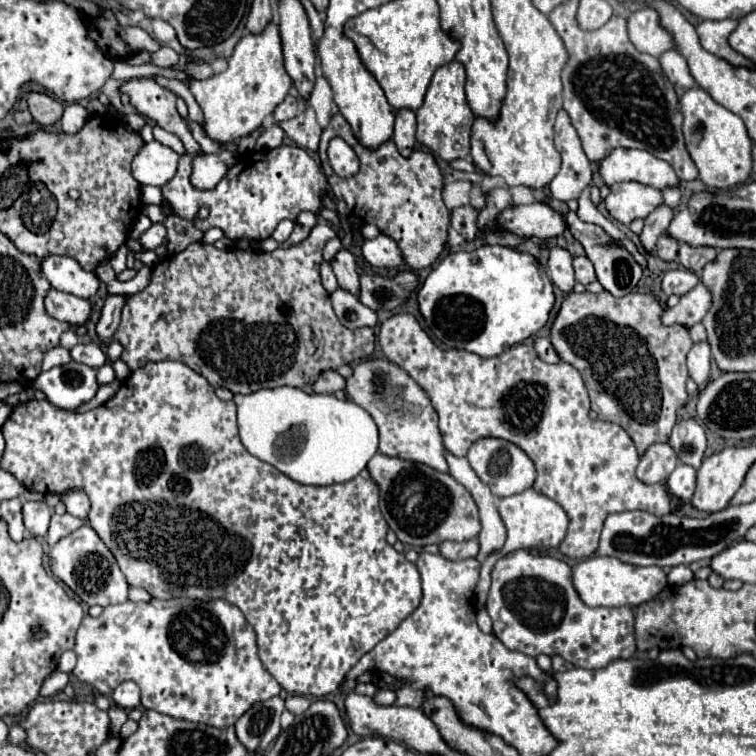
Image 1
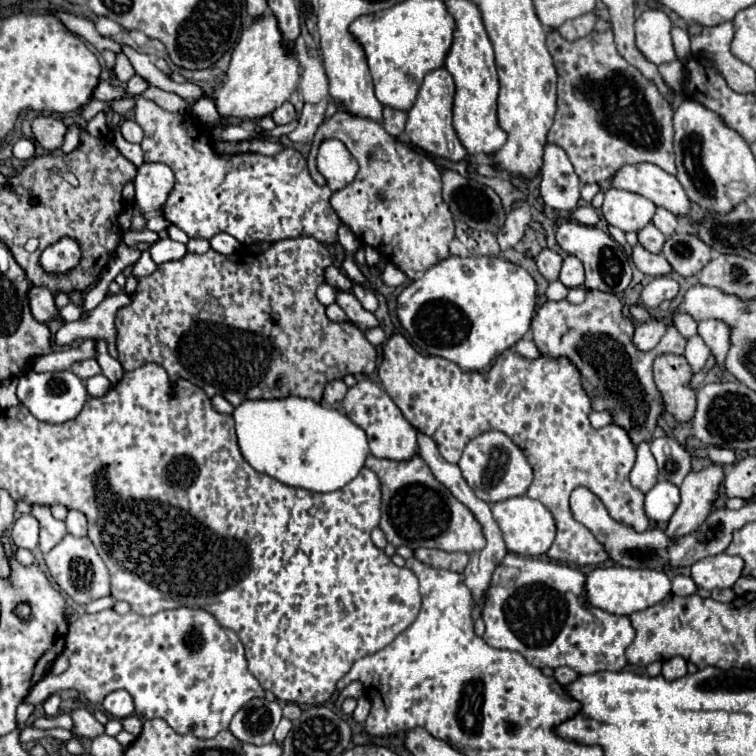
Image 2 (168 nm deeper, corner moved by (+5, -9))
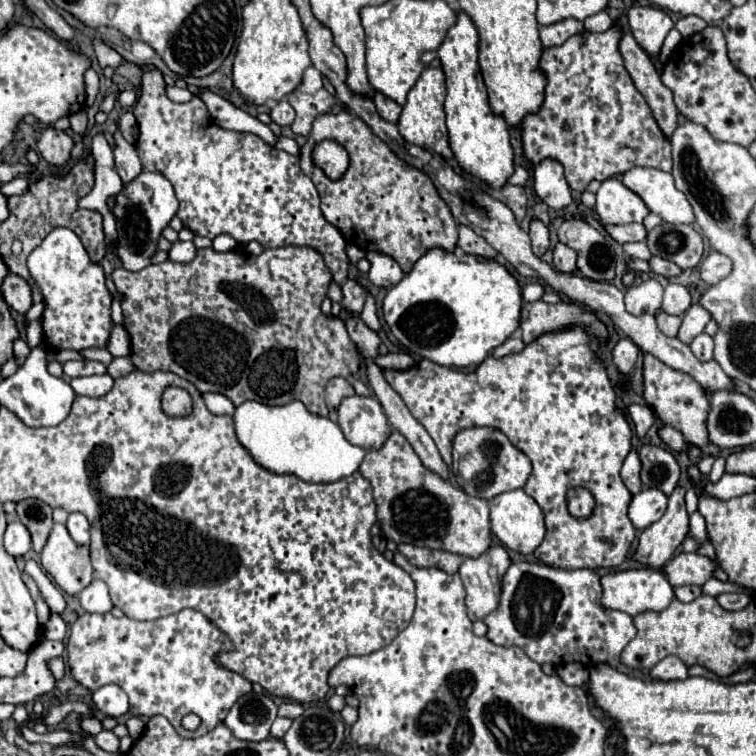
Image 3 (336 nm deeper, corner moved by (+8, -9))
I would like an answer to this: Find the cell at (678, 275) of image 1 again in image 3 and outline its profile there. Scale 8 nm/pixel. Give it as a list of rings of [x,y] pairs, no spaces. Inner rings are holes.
[[[649,278],[643,280],[641,284],[631,286],[625,292],[625,310],[633,316],[639,314],[655,314],[661,308],[661,300],[663,300],[663,286]]]

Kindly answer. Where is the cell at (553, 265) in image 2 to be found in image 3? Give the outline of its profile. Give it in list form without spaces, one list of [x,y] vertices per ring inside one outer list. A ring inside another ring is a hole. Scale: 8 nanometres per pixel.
[[[533,220],[531,228],[529,228],[529,236],[531,236],[531,246],[533,252],[537,256],[543,256],[543,252],[549,248],[549,230],[541,220]]]

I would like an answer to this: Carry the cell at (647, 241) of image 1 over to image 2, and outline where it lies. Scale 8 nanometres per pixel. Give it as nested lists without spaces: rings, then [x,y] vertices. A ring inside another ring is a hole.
[[[642,244],[634,246],[632,262],[640,272],[644,272],[648,276],[666,276],[672,272],[672,266],[668,264],[668,260],[662,254],[652,254]]]

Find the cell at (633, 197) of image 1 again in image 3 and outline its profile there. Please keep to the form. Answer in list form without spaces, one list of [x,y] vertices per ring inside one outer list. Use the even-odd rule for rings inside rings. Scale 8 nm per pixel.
[[[607,178],[597,190],[595,212],[605,224],[631,224],[643,222],[649,214],[645,202],[631,192],[619,178]]]

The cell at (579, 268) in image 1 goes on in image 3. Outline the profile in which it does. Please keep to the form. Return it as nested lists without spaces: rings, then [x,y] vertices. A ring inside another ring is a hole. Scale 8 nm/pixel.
[[[561,242],[555,244],[555,248],[553,248],[553,266],[555,266],[555,270],[575,272],[577,270],[575,260],[577,260],[575,250],[571,250],[567,244],[561,244]]]

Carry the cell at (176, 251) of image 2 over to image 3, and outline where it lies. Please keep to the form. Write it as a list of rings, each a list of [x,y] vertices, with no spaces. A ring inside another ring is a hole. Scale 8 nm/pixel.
[[[179,240],[173,244],[169,254],[171,254],[171,260],[175,260],[175,262],[189,262],[197,256],[197,248],[193,242],[181,242]]]

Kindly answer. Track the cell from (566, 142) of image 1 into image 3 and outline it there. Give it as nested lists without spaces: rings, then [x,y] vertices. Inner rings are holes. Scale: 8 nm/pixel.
[[[543,160],[533,172],[535,194],[555,210],[571,204],[571,188],[563,176],[563,166],[555,160]]]

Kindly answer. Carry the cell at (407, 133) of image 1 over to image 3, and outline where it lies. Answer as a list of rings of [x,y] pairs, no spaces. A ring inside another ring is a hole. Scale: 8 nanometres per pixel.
[[[375,92],[375,94],[373,94],[373,102],[375,102],[375,106],[377,106],[377,112],[383,116],[383,120],[387,120],[387,122],[397,122],[397,120],[399,120],[401,106],[399,106],[395,100],[387,98],[387,96],[381,94],[381,92]]]

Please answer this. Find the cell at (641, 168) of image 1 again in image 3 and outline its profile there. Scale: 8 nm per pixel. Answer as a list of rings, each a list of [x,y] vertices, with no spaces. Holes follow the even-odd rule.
[[[631,168],[623,174],[621,182],[641,196],[651,212],[671,224],[693,224],[695,214],[683,192],[675,188],[675,180],[669,172],[657,168]]]

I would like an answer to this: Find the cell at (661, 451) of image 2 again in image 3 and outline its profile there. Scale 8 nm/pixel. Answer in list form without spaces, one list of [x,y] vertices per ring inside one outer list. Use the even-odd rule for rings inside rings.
[[[643,446],[639,450],[641,482],[643,488],[659,488],[663,494],[671,494],[679,482],[679,464],[675,456],[659,446]]]

